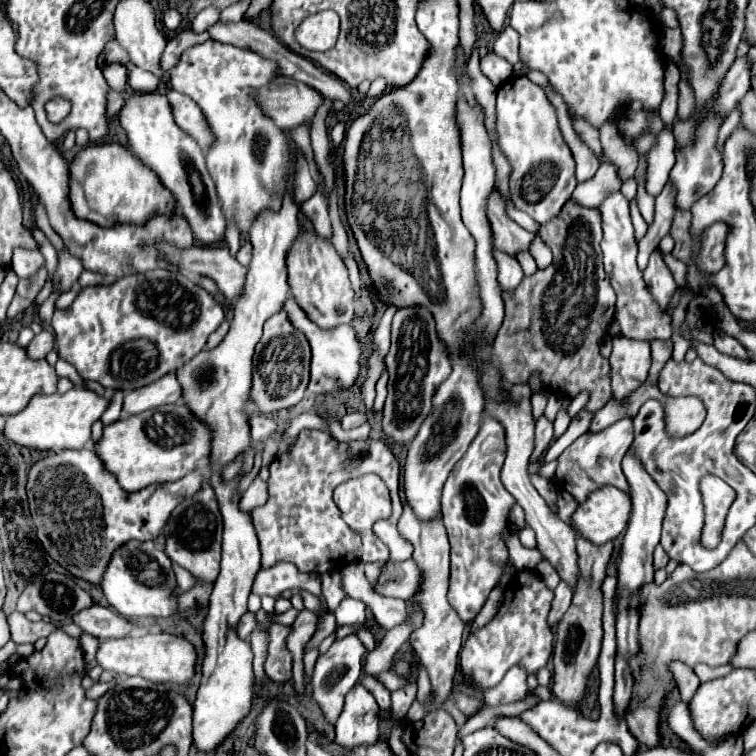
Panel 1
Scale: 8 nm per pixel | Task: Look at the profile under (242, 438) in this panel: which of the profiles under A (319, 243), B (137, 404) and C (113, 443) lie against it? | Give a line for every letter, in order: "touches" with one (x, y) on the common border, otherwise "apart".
A: touches (285, 261)
B: touches (181, 385)
C: touches (204, 422)

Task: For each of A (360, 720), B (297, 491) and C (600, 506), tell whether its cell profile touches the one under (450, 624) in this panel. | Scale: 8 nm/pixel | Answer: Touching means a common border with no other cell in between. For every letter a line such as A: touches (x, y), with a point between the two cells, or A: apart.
A: apart
B: touches (401, 536)
C: apart

